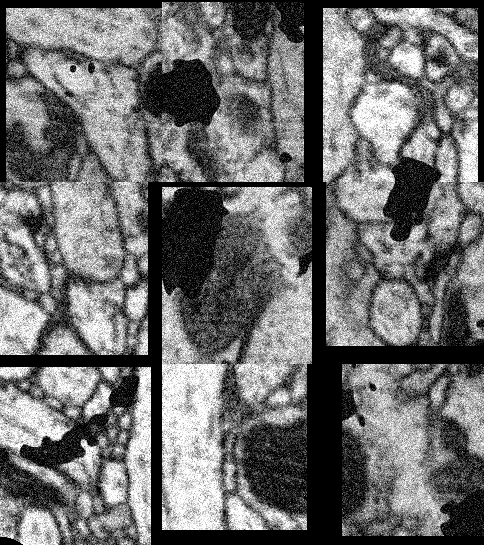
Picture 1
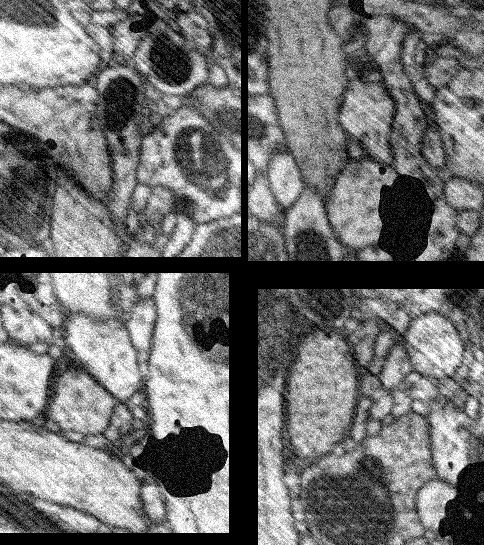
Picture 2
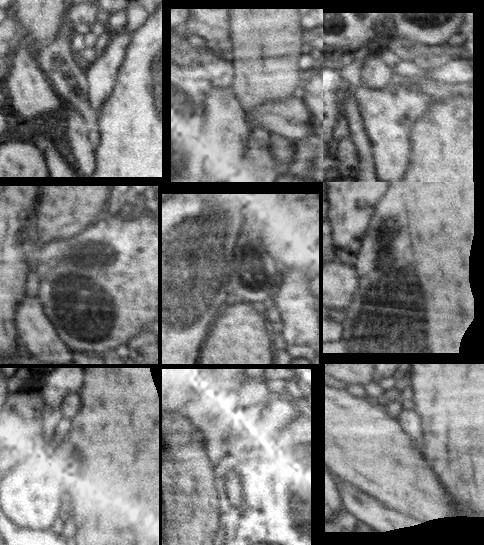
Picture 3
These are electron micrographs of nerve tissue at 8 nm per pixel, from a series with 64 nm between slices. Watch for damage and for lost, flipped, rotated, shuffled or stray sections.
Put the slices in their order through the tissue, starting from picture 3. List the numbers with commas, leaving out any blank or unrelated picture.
3, 2, 1

